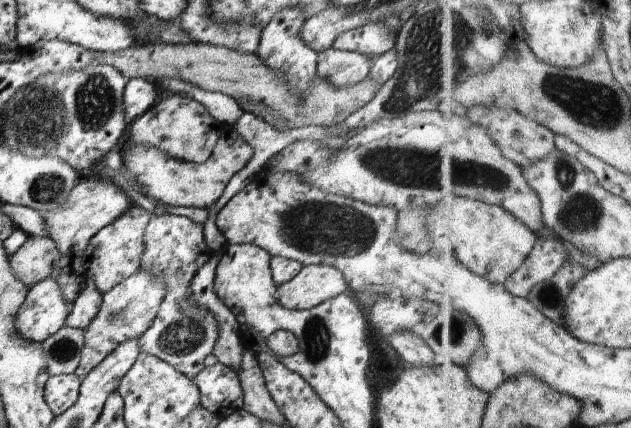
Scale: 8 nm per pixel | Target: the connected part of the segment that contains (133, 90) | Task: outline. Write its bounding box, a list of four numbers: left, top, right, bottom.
[123,78,160,124]

